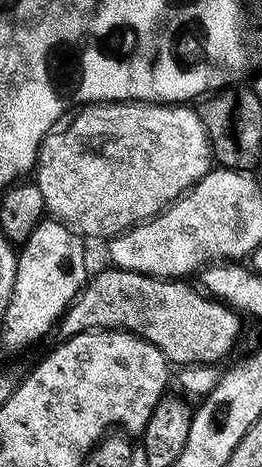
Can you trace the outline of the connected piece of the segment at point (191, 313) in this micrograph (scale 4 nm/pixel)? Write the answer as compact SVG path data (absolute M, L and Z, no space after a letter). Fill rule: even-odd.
M105 266L96 276L61 317L62 337L98 330L130 332L151 342L170 365L217 366L241 336L242 317L236 307L206 294L200 287L192 288L184 279L148 276L112 266Z

